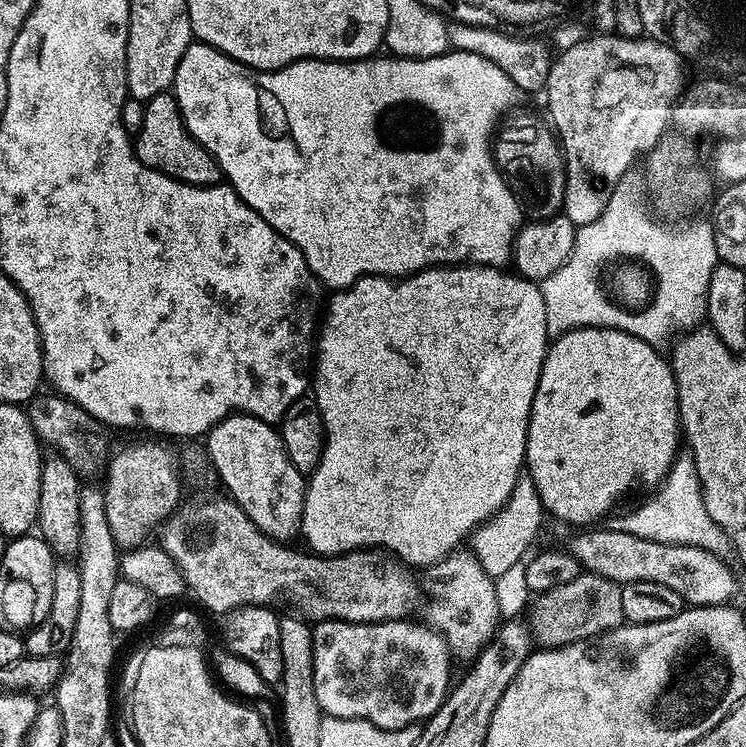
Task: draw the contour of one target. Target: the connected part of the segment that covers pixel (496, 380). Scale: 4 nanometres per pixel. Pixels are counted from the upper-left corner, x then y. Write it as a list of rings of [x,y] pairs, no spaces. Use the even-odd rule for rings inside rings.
[[[437,266],[437,267],[435,267],[435,268],[427,268],[427,269],[426,269],[426,271],[424,271],[424,272],[416,272],[416,273],[415,273],[415,274],[414,274],[414,275],[413,275],[413,276],[405,276],[405,277],[403,277],[403,278],[389,278],[389,277],[387,277],[387,276],[364,276],[364,277],[363,277],[363,278],[362,278],[362,279],[361,279],[361,280],[355,280],[355,282],[353,282],[353,284],[351,284],[351,285],[350,285],[350,287],[348,287],[348,288],[346,288],[346,289],[343,289],[343,290],[336,290],[336,291],[333,291],[333,292],[332,292],[332,293],[331,293],[331,295],[332,295],[332,297],[330,297],[330,298],[329,298],[329,300],[328,300],[328,297],[327,297],[327,300],[326,300],[326,307],[325,307],[325,308],[324,308],[324,309],[323,309],[323,312],[322,312],[322,323],[321,323],[321,324],[320,324],[320,325],[319,325],[319,328],[318,328],[318,335],[317,335],[317,336],[316,336],[316,337],[315,337],[315,340],[314,340],[314,392],[315,392],[315,388],[316,388],[316,401],[314,401],[314,407],[315,407],[315,409],[316,409],[316,411],[317,411],[317,412],[319,412],[319,413],[320,413],[320,420],[321,420],[321,422],[323,422],[323,423],[324,423],[324,452],[323,452],[323,454],[321,454],[321,456],[320,456],[320,465],[318,465],[318,467],[317,467],[317,468],[315,468],[315,470],[314,470],[314,471],[312,471],[312,473],[310,473],[310,475],[309,475],[309,476],[308,476],[308,477],[307,477],[307,480],[306,480],[306,487],[305,487],[305,490],[304,490],[304,517],[303,517],[303,518],[302,518],[302,522],[301,522],[301,523],[300,523],[300,531],[301,531],[301,533],[302,533],[302,540],[305,540],[305,542],[306,542],[306,543],[308,543],[308,544],[309,544],[309,545],[308,545],[308,544],[305,544],[305,545],[307,545],[307,547],[308,547],[308,548],[309,548],[309,549],[311,549],[311,551],[312,551],[312,552],[313,552],[313,553],[316,553],[316,554],[319,554],[319,555],[322,555],[322,556],[338,556],[338,555],[340,555],[340,553],[342,553],[342,552],[350,552],[350,551],[353,551],[353,550],[360,550],[360,549],[363,549],[363,548],[364,548],[364,547],[365,547],[365,546],[379,546],[379,547],[380,547],[380,548],[381,548],[381,549],[384,549],[384,550],[387,550],[387,551],[388,551],[388,552],[389,552],[389,553],[392,553],[392,554],[395,554],[395,555],[396,555],[396,556],[397,556],[397,557],[399,557],[399,559],[400,559],[400,560],[401,560],[401,561],[403,561],[403,563],[404,563],[404,564],[405,564],[405,565],[408,565],[408,566],[413,566],[413,565],[412,565],[412,564],[433,564],[433,566],[434,566],[434,565],[437,565],[437,564],[438,564],[438,563],[439,563],[439,562],[440,562],[440,561],[443,561],[443,560],[444,560],[444,559],[445,559],[445,557],[447,557],[447,556],[448,556],[448,555],[449,555],[449,554],[451,554],[451,553],[453,553],[453,552],[455,552],[455,551],[457,551],[457,549],[459,549],[459,548],[460,548],[460,547],[461,547],[461,545],[463,545],[463,544],[460,544],[460,543],[462,543],[462,542],[463,542],[463,540],[464,540],[464,543],[465,543],[465,540],[466,540],[466,537],[467,537],[467,536],[468,536],[468,535],[469,535],[469,533],[471,533],[471,531],[472,531],[472,529],[473,529],[473,528],[476,528],[476,527],[478,527],[478,525],[480,525],[480,524],[482,524],[482,523],[484,523],[484,521],[486,521],[486,520],[488,520],[488,519],[489,519],[489,518],[491,518],[491,517],[492,517],[492,516],[493,516],[493,514],[494,514],[494,513],[496,513],[496,511],[497,511],[497,510],[499,510],[499,508],[500,508],[500,507],[502,507],[502,506],[503,506],[503,504],[504,504],[504,503],[505,503],[505,502],[506,502],[506,501],[508,501],[508,499],[509,499],[509,498],[510,498],[510,494],[511,494],[511,493],[512,493],[512,491],[513,491],[513,490],[514,490],[514,482],[515,482],[515,481],[516,481],[516,479],[518,479],[518,477],[520,477],[520,475],[521,475],[521,474],[522,474],[522,469],[523,469],[523,468],[524,468],[524,467],[525,467],[525,464],[526,464],[526,461],[525,461],[525,458],[524,458],[524,455],[525,455],[525,454],[526,454],[526,438],[527,438],[527,437],[528,437],[528,423],[529,423],[529,422],[530,422],[530,410],[531,410],[531,409],[532,409],[532,403],[533,403],[533,402],[534,402],[534,394],[535,394],[535,393],[536,393],[536,391],[537,391],[537,390],[538,390],[538,378],[539,378],[539,377],[540,377],[540,375],[541,375],[541,374],[542,374],[542,362],[543,362],[543,361],[544,361],[544,359],[545,359],[545,358],[546,358],[546,354],[547,354],[547,353],[548,353],[548,345],[549,345],[549,343],[550,343],[550,337],[549,337],[549,334],[548,334],[548,331],[547,331],[547,330],[546,330],[546,302],[542,302],[542,290],[541,290],[541,289],[540,289],[540,285],[539,285],[539,283],[537,283],[537,281],[534,281],[534,280],[526,280],[526,279],[524,279],[524,277],[523,277],[523,276],[521,276],[521,275],[519,275],[519,274],[513,274],[513,273],[512,273],[512,272],[511,272],[511,271],[509,271],[509,272],[510,272],[510,273],[508,273],[508,270],[499,270],[499,269],[497,269],[497,268],[482,268],[482,267],[479,267],[479,266]]]

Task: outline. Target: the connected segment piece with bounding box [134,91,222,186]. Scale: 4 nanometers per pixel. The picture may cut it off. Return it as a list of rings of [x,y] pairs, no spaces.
[[[171,91],[159,92],[144,104],[142,130],[134,138],[134,147],[140,161],[170,178],[201,186],[221,183],[222,173],[218,162],[188,133],[178,102]]]

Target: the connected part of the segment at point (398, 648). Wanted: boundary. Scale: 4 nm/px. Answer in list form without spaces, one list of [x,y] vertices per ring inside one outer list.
[[[411,619],[383,620],[381,624],[351,624],[339,621],[340,656],[336,652],[316,653],[316,693],[324,716],[337,716],[351,720],[368,720],[386,730],[398,730],[411,724],[427,722],[442,706],[450,691],[448,675],[452,672],[453,657],[448,643],[427,623],[411,624]]]

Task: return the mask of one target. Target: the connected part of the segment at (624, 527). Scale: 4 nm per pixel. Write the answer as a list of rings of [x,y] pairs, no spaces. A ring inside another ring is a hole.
[[[684,448],[677,453],[671,470],[652,495],[654,496],[642,506],[612,520],[612,527],[622,533],[630,533],[634,537],[644,538],[647,541],[698,546],[700,549],[719,556],[725,555],[726,550],[729,551],[728,536],[710,518],[709,511],[706,510],[701,480],[694,466],[691,449]]]

